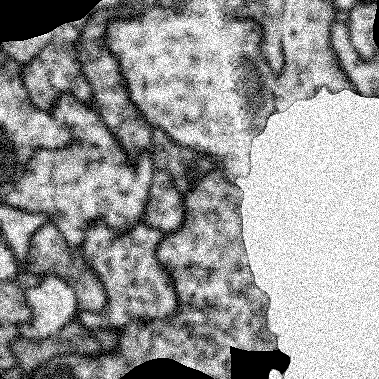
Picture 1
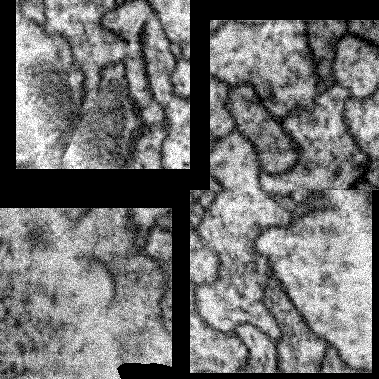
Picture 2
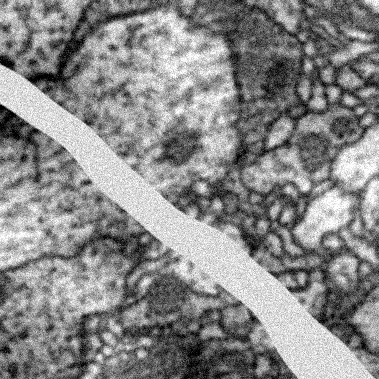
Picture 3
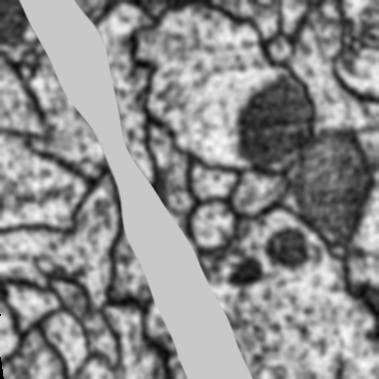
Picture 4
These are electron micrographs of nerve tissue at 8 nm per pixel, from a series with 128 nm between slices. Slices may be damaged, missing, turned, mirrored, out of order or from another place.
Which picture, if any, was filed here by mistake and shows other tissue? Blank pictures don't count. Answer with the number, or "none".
3

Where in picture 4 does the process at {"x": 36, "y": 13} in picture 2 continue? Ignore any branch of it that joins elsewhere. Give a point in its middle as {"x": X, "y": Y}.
{"x": 282, "y": 48}

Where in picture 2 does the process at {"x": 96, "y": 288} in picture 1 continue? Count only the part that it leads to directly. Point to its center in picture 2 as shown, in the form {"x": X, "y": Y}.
{"x": 274, "y": 148}

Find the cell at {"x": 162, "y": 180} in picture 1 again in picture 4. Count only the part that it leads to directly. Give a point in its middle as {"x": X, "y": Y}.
{"x": 214, "y": 224}

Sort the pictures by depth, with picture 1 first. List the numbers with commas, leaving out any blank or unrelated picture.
1, 2, 4

